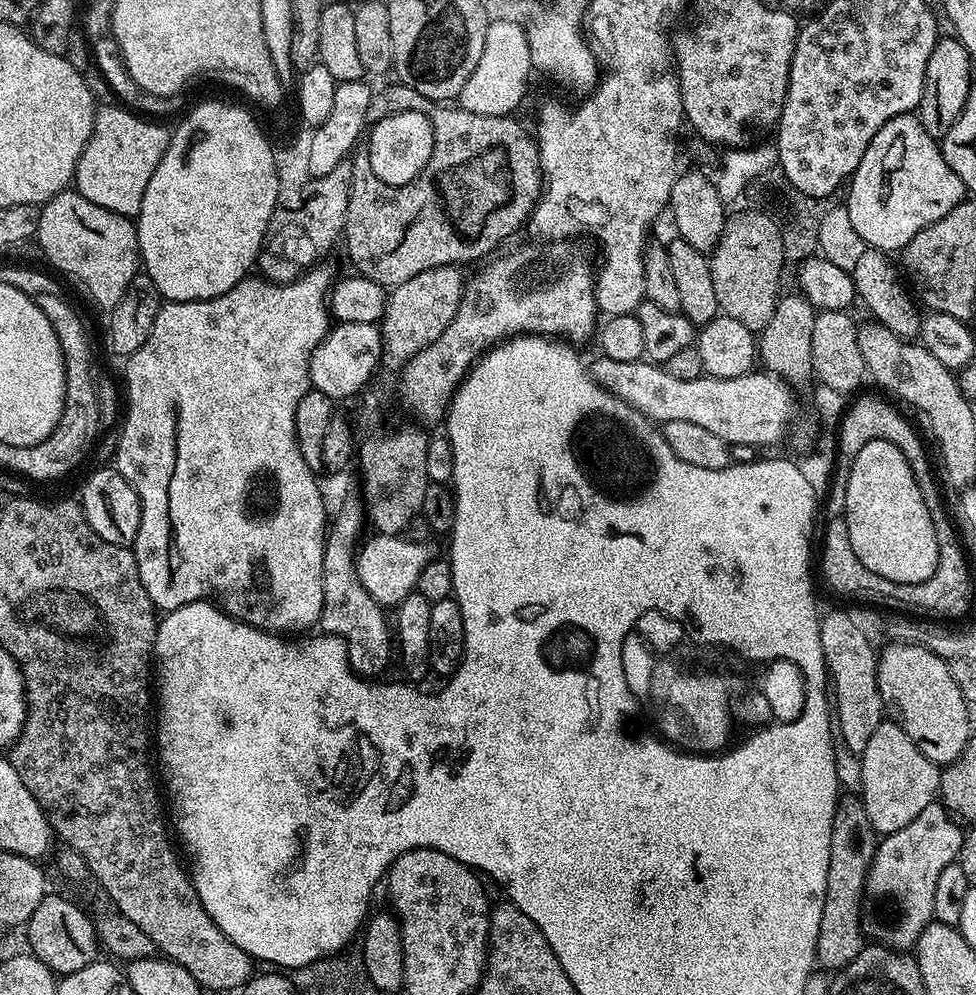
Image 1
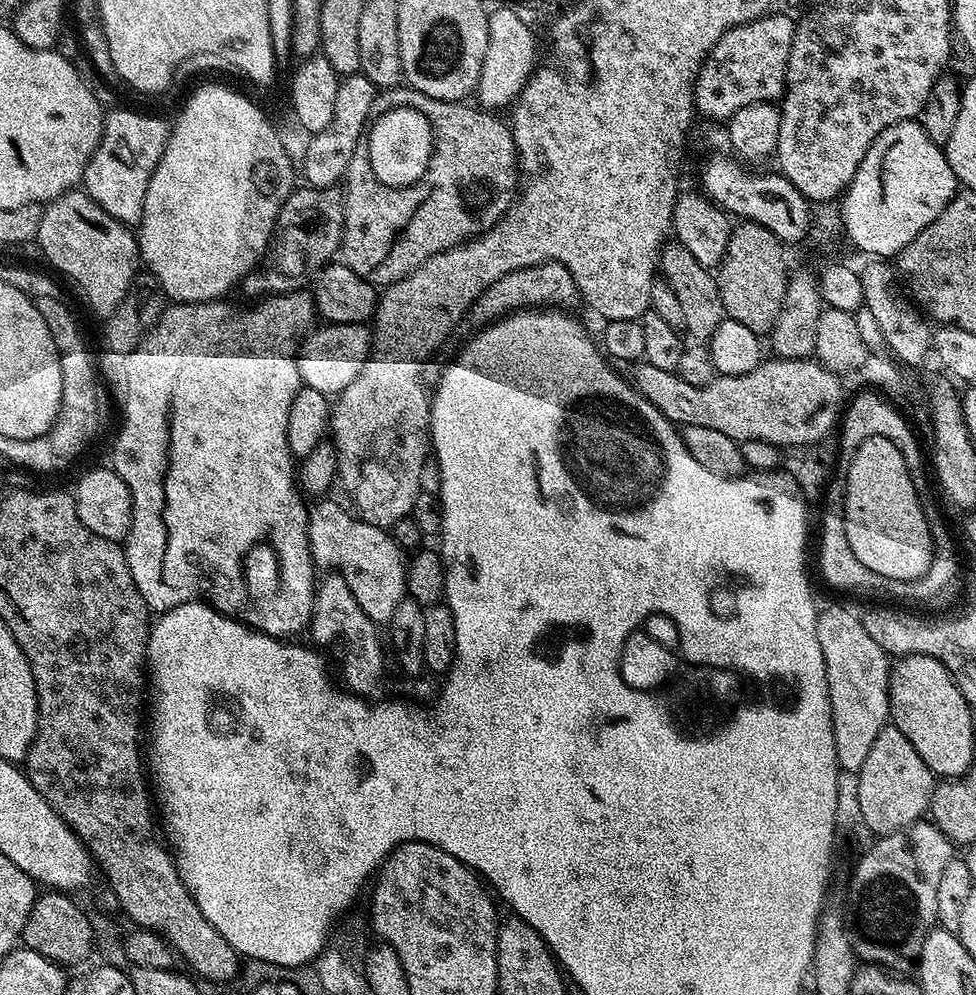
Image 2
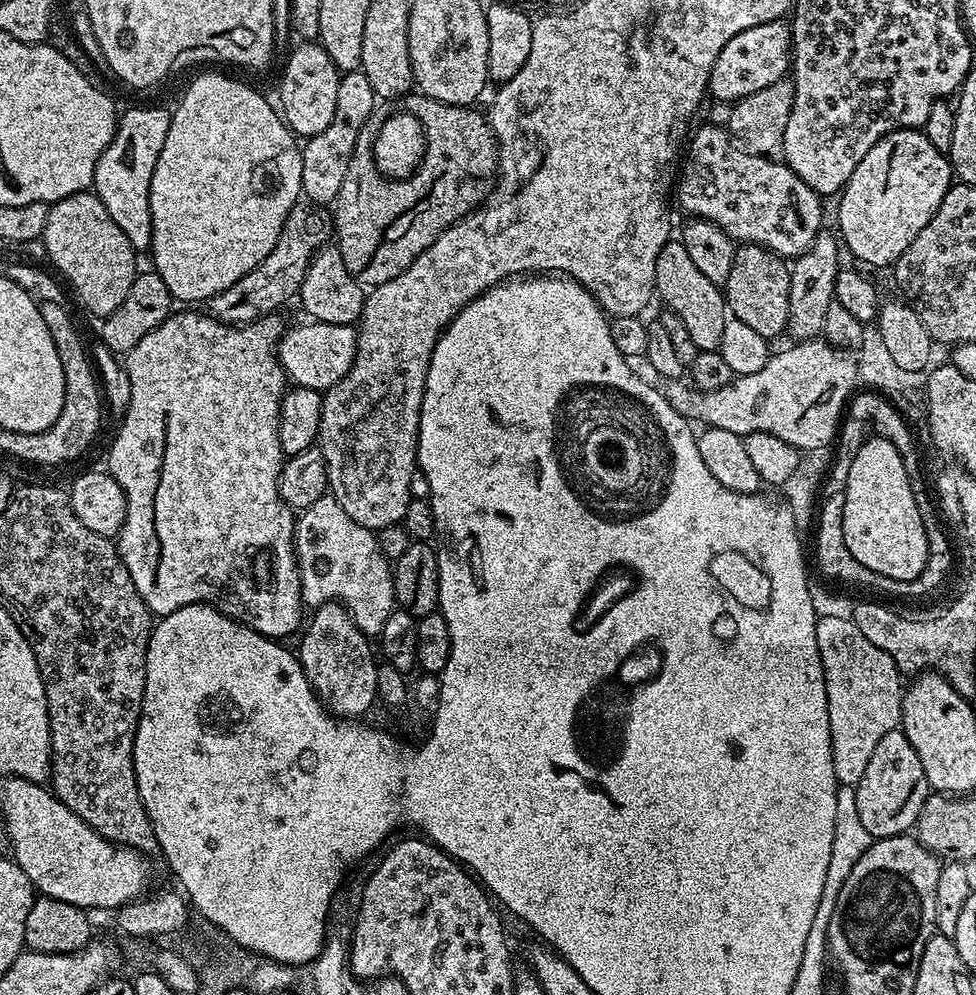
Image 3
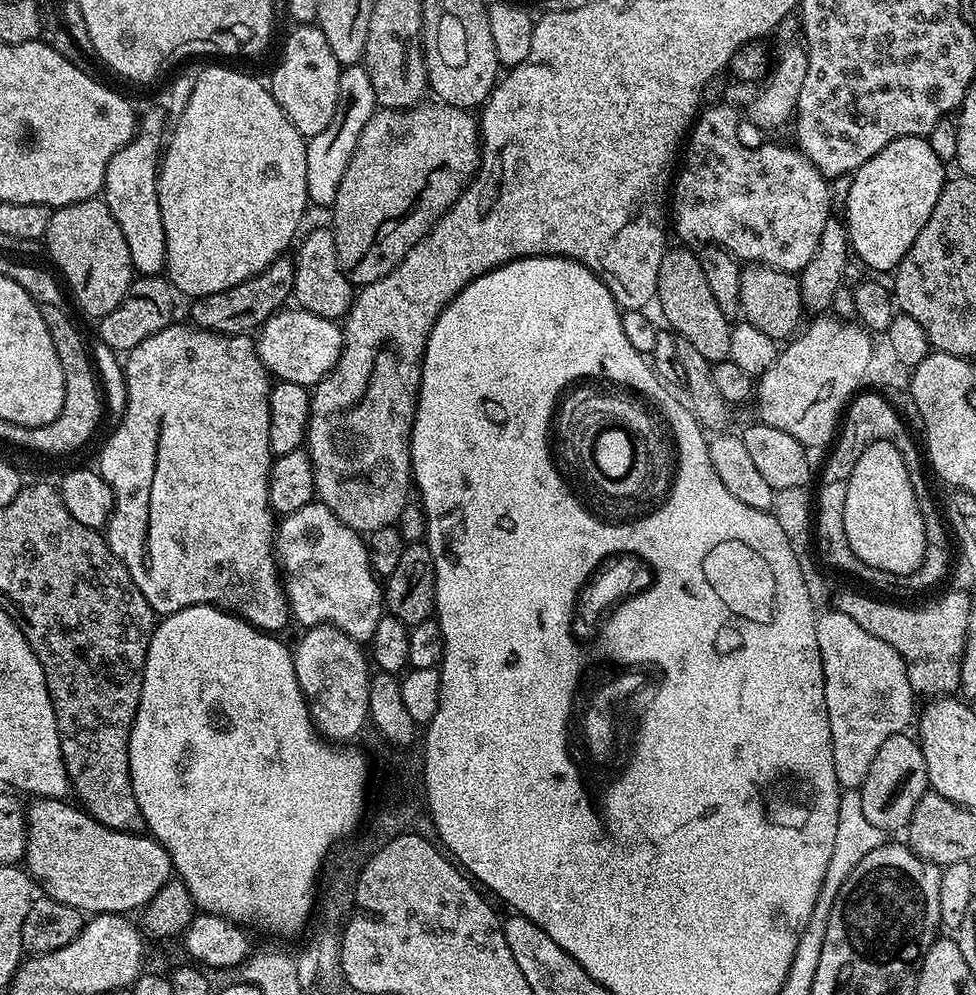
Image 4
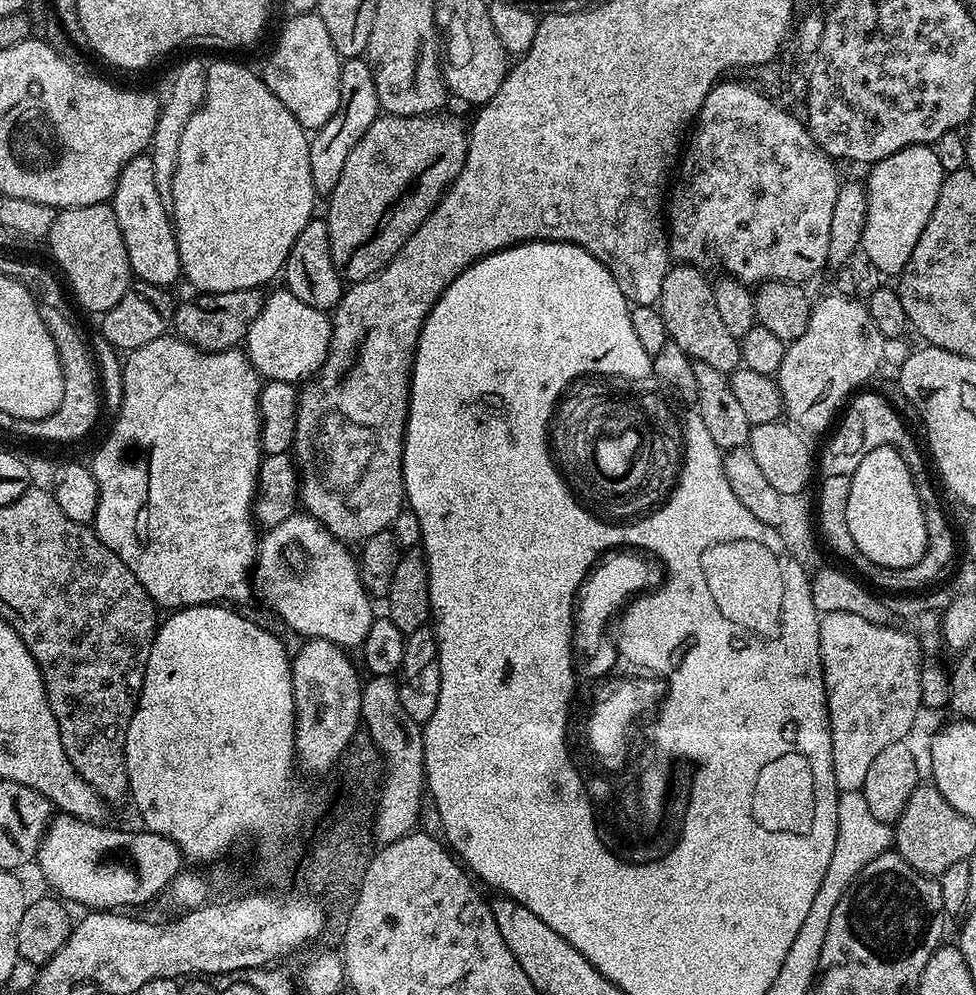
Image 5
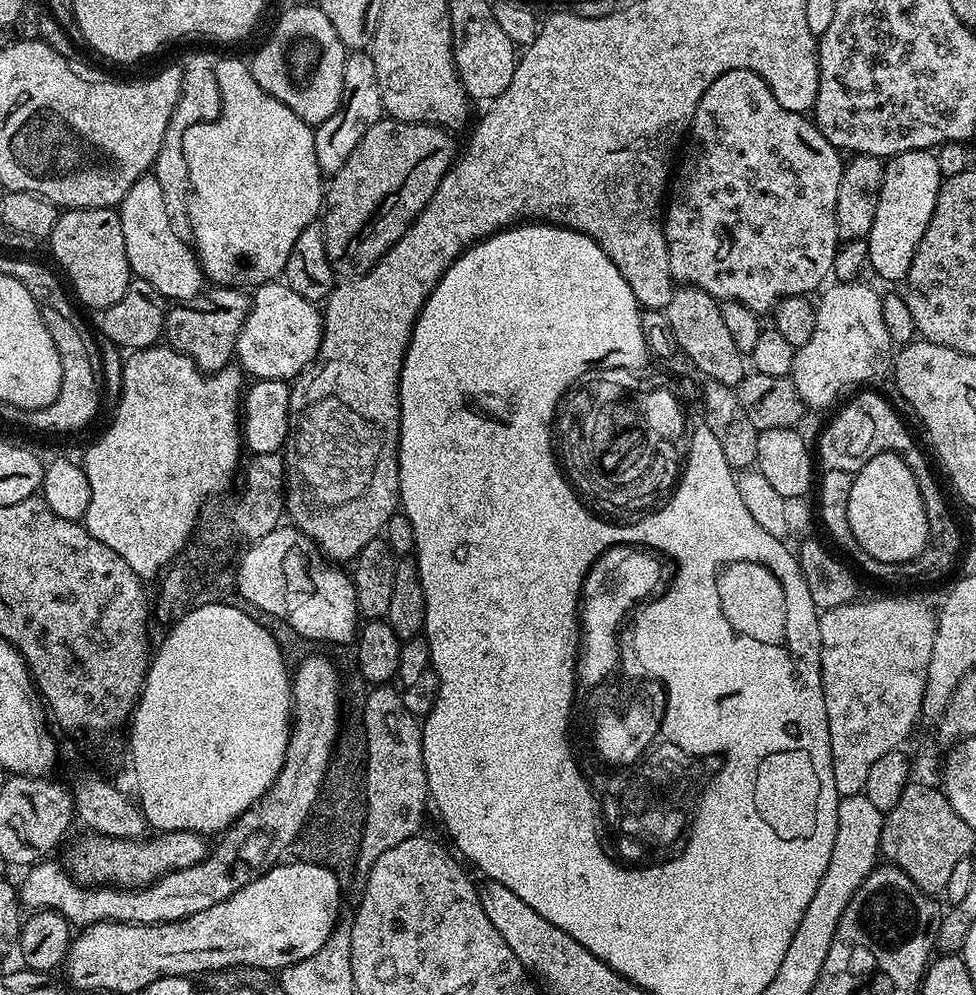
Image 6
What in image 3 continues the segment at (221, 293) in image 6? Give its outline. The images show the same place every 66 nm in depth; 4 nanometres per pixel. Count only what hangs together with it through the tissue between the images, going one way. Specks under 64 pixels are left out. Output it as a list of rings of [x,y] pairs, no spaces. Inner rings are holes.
[[[297,202],[293,206],[288,220],[282,226],[282,234],[274,250],[270,250],[270,254],[266,254],[266,258],[262,258],[262,262],[257,268],[250,270],[250,274],[238,278],[234,286],[230,286],[222,294],[210,297],[206,301],[207,315],[214,320],[221,320],[224,324],[253,324],[263,316],[279,313],[279,308],[287,300],[295,301],[299,297],[302,278],[306,278],[306,270],[313,256],[330,240],[329,229],[327,232],[320,228],[320,220],[311,210],[313,211],[304,202]]]

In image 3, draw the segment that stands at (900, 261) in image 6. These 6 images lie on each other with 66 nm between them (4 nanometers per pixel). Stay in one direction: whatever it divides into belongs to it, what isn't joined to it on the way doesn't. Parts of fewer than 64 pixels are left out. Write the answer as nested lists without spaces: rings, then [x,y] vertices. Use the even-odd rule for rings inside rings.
[[[898,128],[886,134],[874,146],[870,146],[870,154],[858,162],[854,174],[850,174],[839,193],[840,209],[836,212],[836,220],[840,223],[839,239],[843,247],[848,248],[864,264],[873,264],[876,268],[895,265],[896,259],[918,238],[918,230],[934,218],[934,210],[942,206],[942,198],[946,198],[946,190],[954,183],[954,173],[949,157],[939,152],[926,138],[922,130],[915,128]]]

